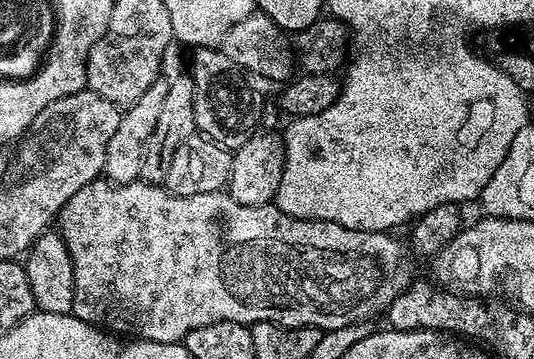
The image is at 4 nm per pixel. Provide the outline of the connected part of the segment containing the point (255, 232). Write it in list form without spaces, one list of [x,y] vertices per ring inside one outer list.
[[[105,177],[94,179],[84,189],[72,193],[62,210],[56,216],[56,227],[63,241],[68,245],[72,257],[76,289],[74,290],[73,314],[85,323],[109,329],[122,337],[137,337],[161,343],[181,343],[192,329],[212,325],[220,321],[233,323],[259,323],[268,321],[279,323],[281,327],[319,327],[322,332],[346,327],[367,318],[365,307],[382,291],[382,282],[398,267],[398,243],[393,234],[385,231],[357,231],[339,223],[329,223],[323,219],[297,219],[284,213],[276,205],[257,207],[240,205],[230,196],[229,190],[212,193],[196,193],[192,197],[180,197],[167,191],[165,186],[153,183],[120,183],[112,185]]]

